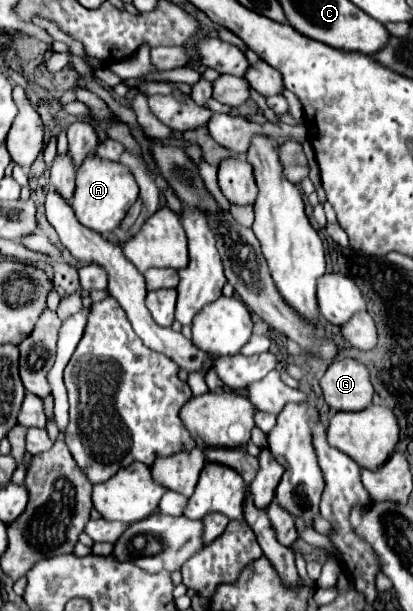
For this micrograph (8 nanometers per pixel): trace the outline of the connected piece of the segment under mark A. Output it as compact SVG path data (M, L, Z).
M88 156L84 164L80 166L76 174L76 190L74 190L74 202L72 208L76 212L76 218L90 230L98 234L110 234L120 228L122 220L126 218L130 206L138 198L138 184L124 164L116 164L98 156Z

